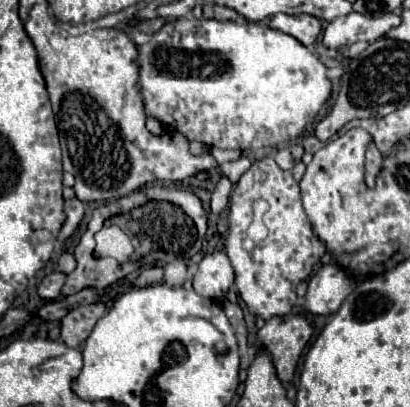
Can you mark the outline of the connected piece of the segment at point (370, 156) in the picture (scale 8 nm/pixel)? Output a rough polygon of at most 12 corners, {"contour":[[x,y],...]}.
{"contour":[[370,142],[366,150],[366,184],[376,184],[382,154]]}

